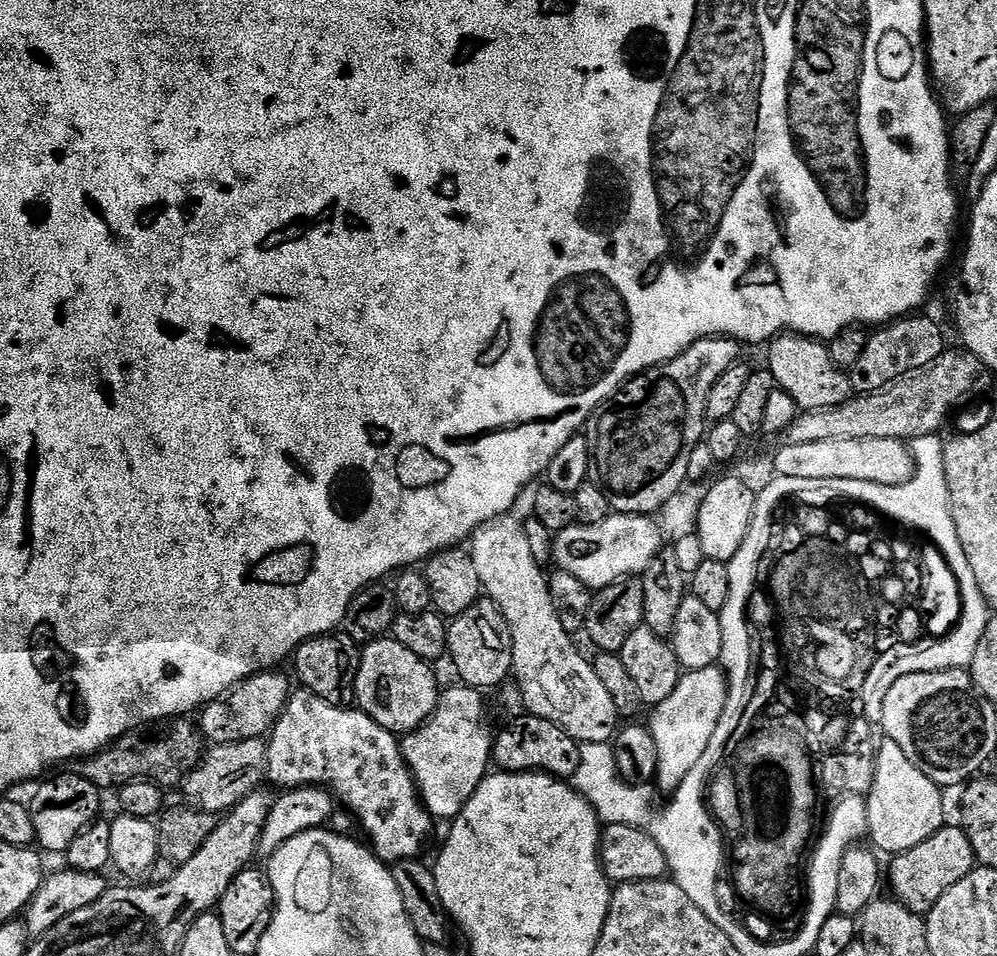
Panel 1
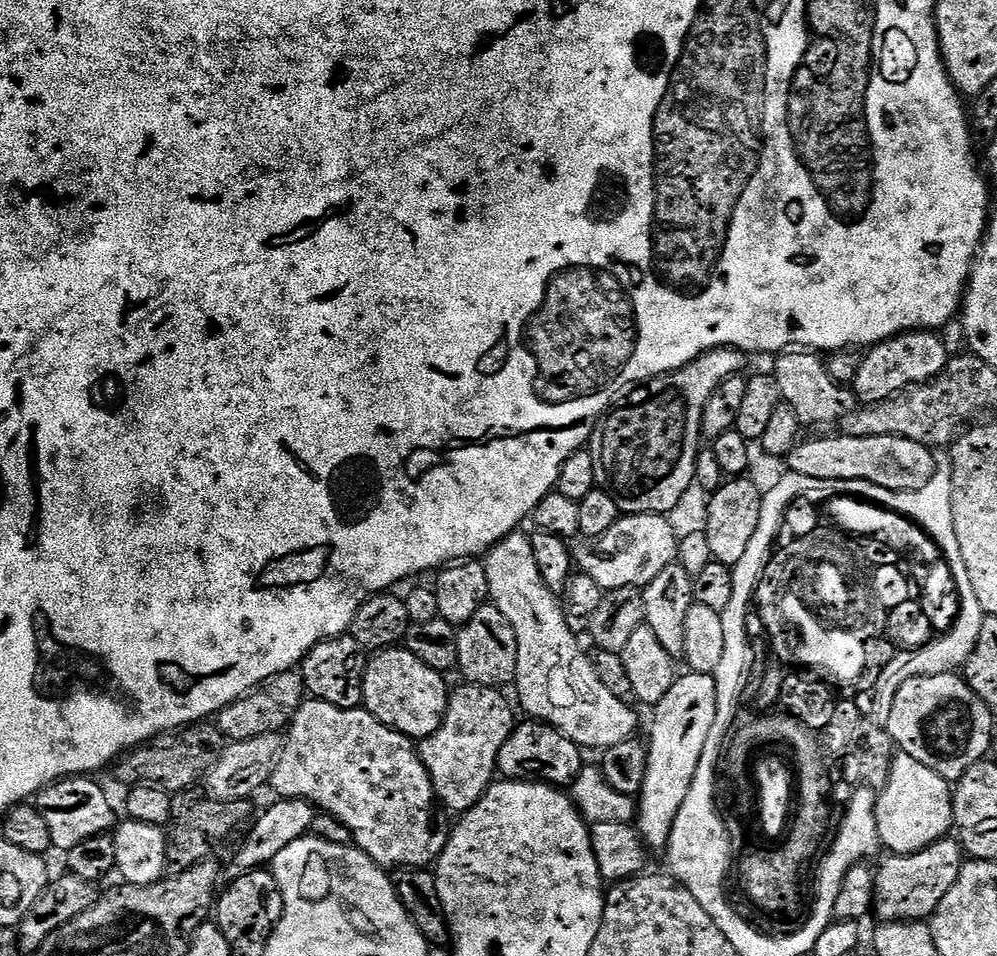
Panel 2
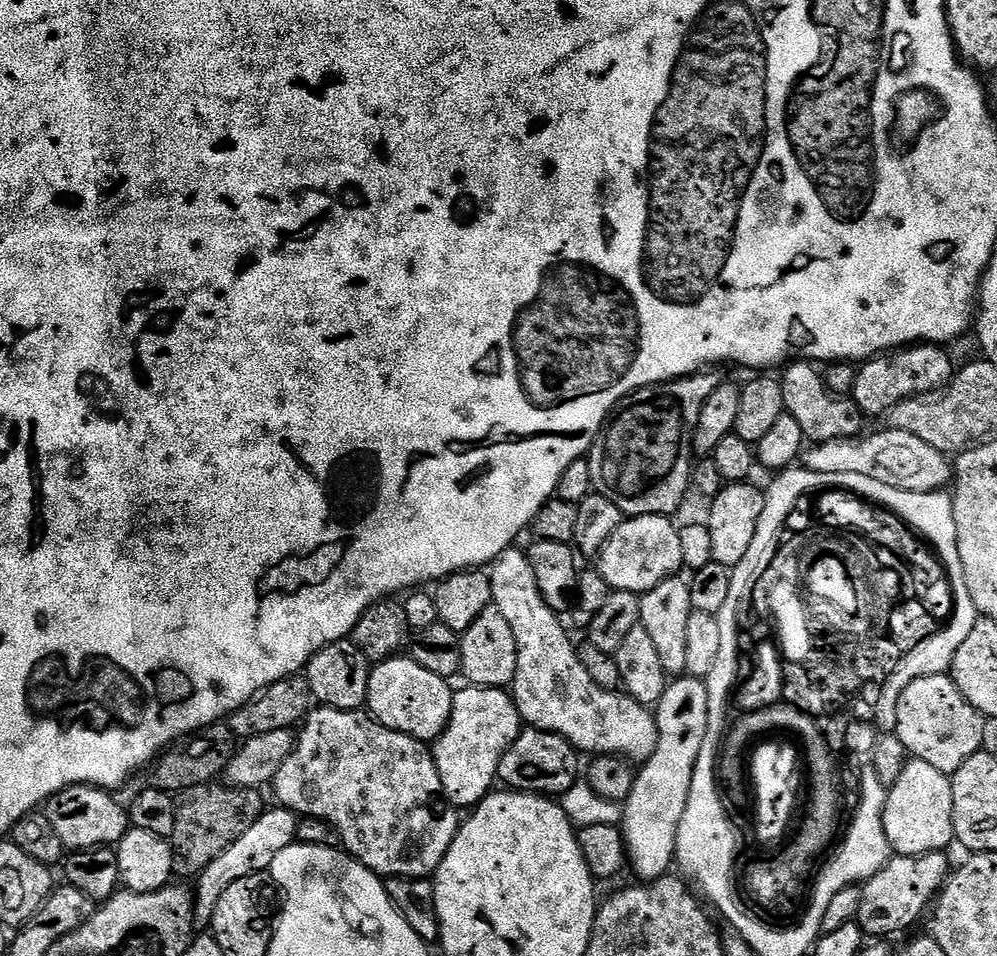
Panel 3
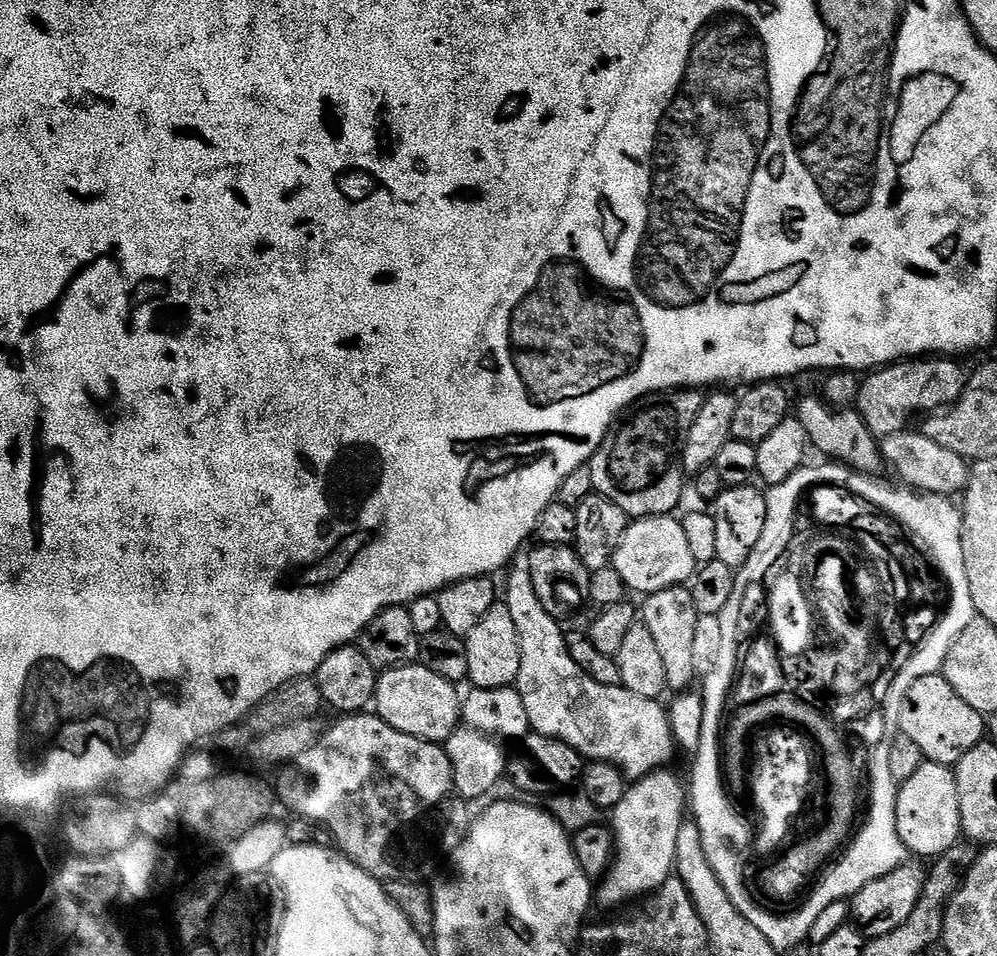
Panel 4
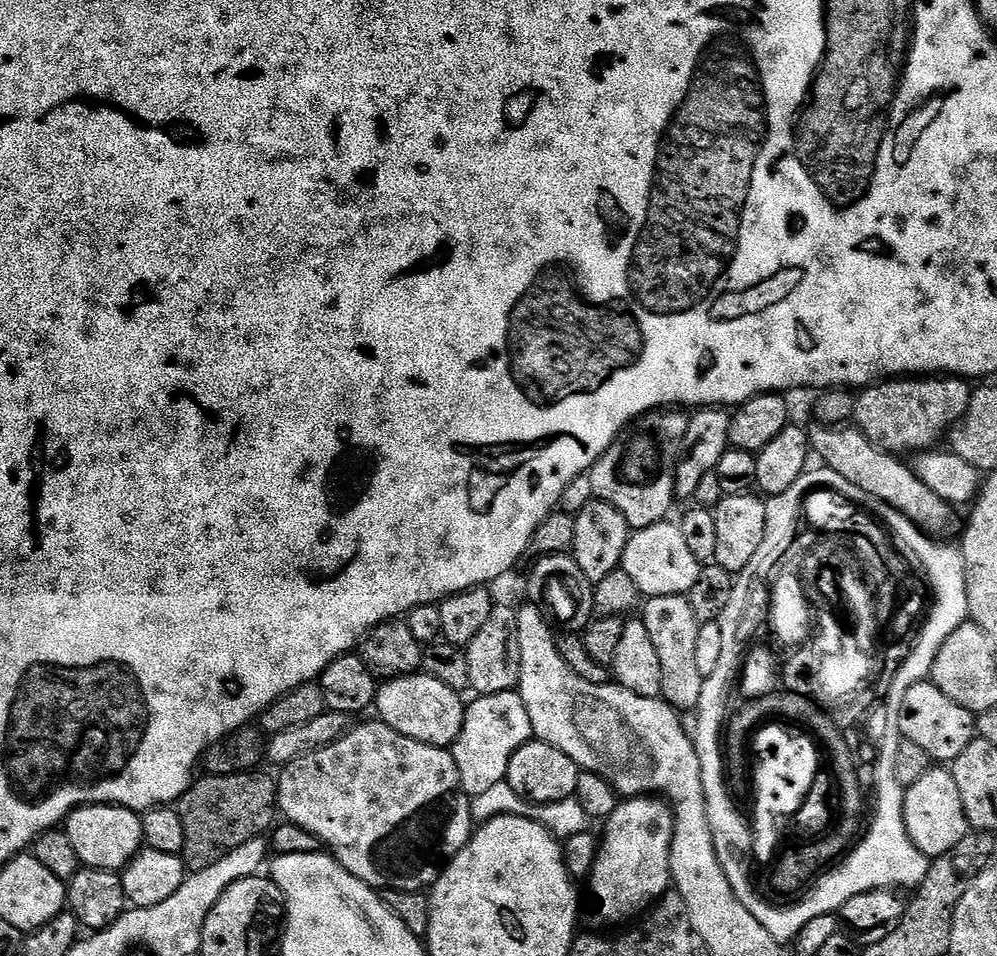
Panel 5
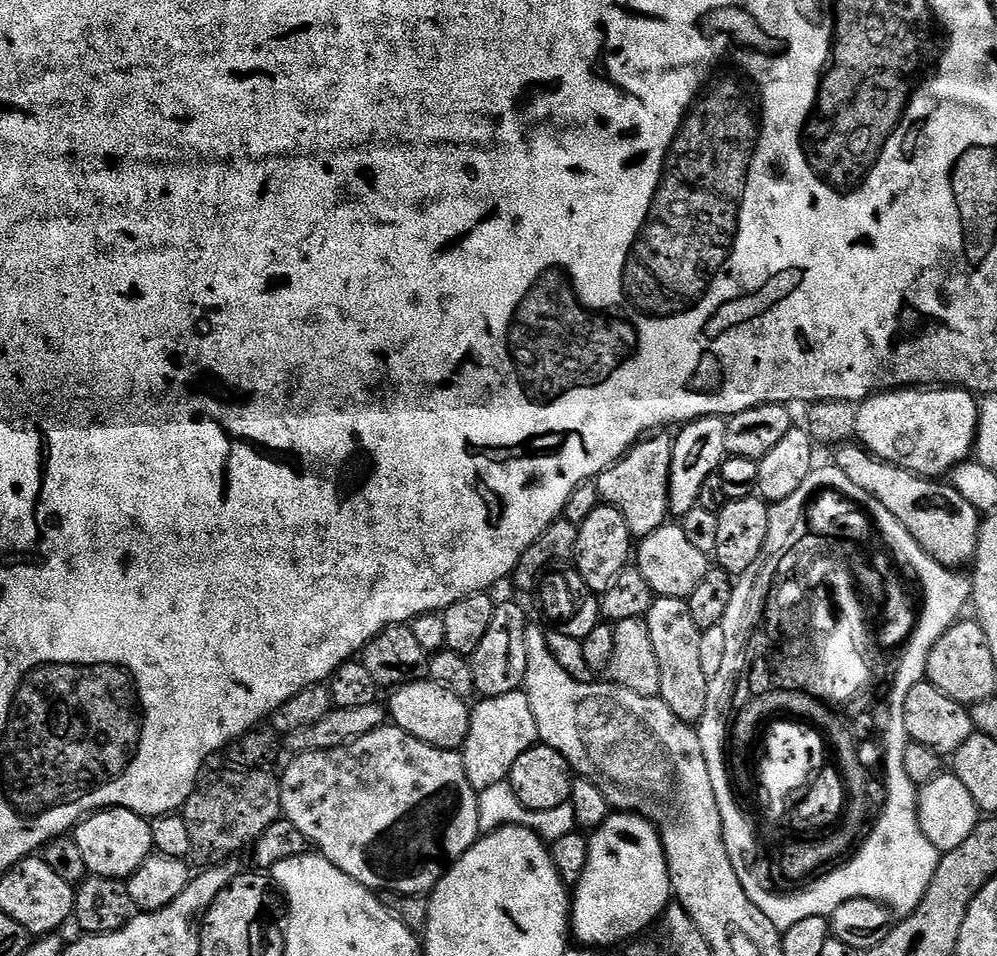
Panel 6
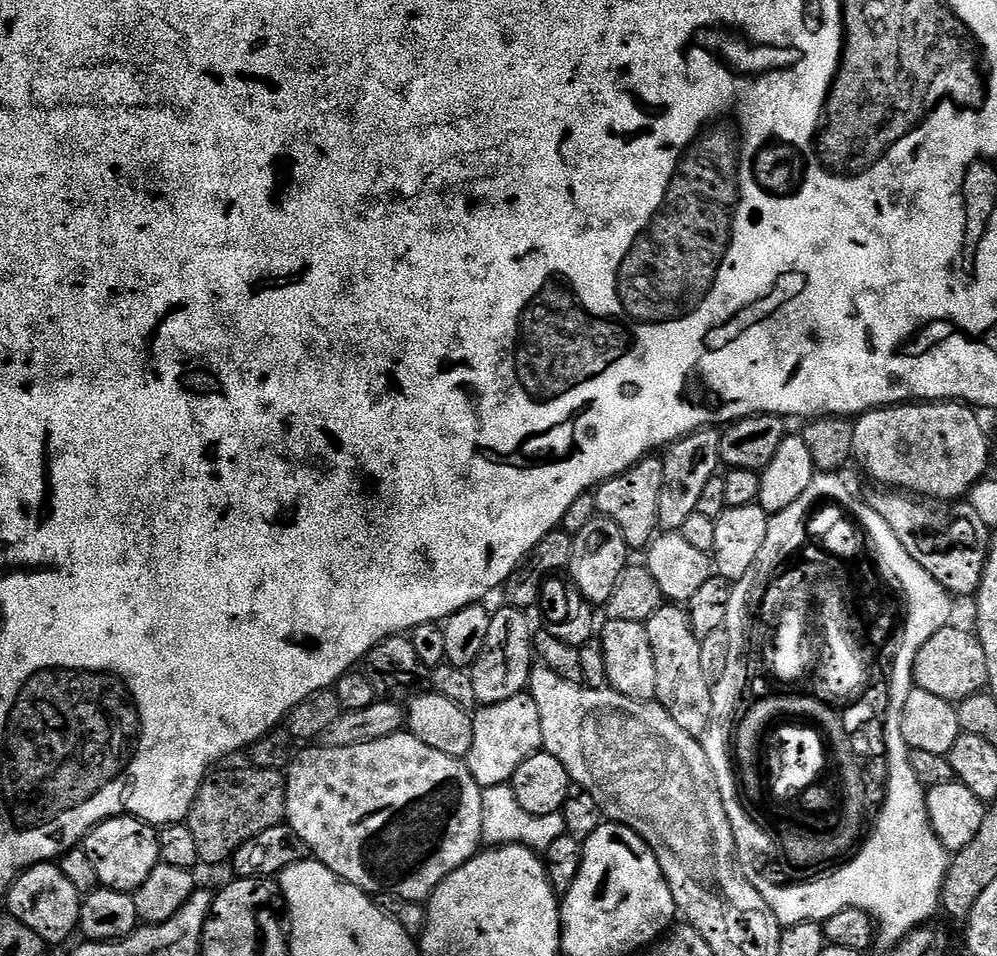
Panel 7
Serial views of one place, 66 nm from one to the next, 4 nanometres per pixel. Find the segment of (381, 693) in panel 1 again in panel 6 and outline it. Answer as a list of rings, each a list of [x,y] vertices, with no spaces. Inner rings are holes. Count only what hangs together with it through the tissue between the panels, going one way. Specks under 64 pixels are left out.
[[[430,678],[413,684],[403,684],[401,688],[395,689],[391,696],[390,720],[395,727],[406,730],[406,734],[447,752],[463,749],[470,734],[472,713],[469,701],[458,698],[458,694],[450,694],[450,690],[435,684]]]

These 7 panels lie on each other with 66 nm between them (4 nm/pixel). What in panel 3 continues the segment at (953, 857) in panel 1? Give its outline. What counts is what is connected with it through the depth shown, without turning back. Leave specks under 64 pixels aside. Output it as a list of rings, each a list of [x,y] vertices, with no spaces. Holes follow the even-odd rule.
[[[931,852],[925,856],[893,855],[878,874],[865,880],[862,885],[862,906],[856,915],[865,937],[888,938],[884,936],[914,927],[920,915],[933,907],[948,882],[950,867],[946,857],[944,852]]]

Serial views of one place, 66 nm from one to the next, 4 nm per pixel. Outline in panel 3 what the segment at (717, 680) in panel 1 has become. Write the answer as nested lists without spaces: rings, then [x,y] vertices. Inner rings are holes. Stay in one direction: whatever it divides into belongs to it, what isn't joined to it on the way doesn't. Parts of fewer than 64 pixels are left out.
[[[683,675],[673,679],[666,694],[654,706],[659,740],[654,754],[643,761],[636,773],[634,790],[624,801],[622,831],[628,846],[628,863],[641,881],[656,880],[669,875],[676,858],[676,839],[682,814],[686,814],[686,802],[690,798],[690,786],[698,758],[702,754],[702,742],[708,729],[710,698],[707,683],[701,677]]]

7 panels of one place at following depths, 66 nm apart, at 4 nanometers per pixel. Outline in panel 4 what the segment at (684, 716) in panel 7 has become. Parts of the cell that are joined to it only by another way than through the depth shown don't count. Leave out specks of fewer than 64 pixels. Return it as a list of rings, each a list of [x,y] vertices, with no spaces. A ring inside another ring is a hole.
[[[686,586],[667,588],[661,592],[649,592],[643,597],[642,623],[650,630],[650,638],[654,638],[654,646],[658,646],[658,655],[662,657],[662,670],[666,674],[668,688],[680,694],[693,687],[692,680],[697,679],[694,670],[694,626],[697,614],[694,610],[694,598],[690,598],[690,590]]]

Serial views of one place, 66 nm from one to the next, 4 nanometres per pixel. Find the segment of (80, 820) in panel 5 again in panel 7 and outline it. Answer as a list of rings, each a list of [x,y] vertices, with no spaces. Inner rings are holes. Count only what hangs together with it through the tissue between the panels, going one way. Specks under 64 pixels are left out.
[[[115,816],[91,828],[82,841],[83,850],[98,873],[101,888],[135,893],[160,865],[159,831],[137,816]]]

